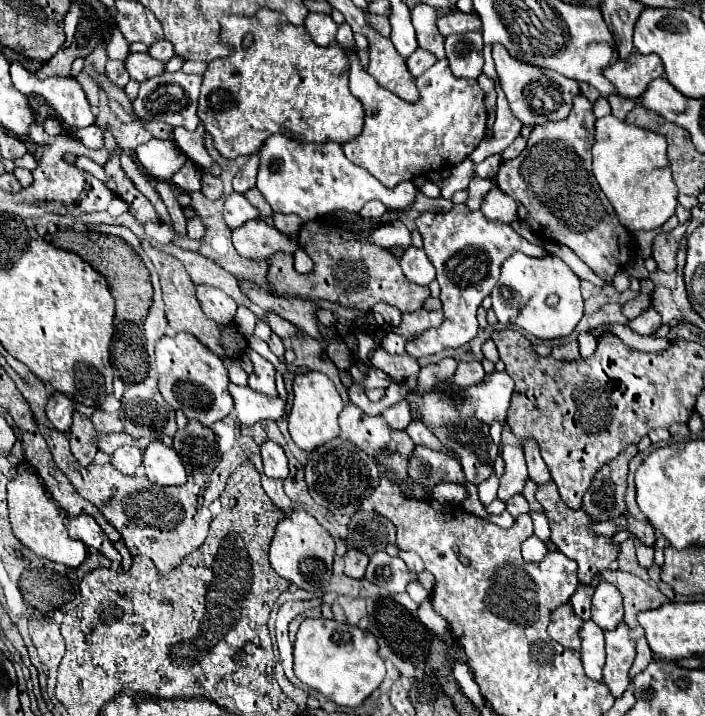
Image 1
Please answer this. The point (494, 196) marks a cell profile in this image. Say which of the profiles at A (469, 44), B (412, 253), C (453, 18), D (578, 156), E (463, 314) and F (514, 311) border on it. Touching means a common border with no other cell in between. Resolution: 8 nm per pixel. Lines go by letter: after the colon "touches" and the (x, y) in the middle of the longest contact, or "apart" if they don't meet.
A: apart
B: apart
C: apart
D: touches (511, 197)
E: touches (493, 219)
F: apart

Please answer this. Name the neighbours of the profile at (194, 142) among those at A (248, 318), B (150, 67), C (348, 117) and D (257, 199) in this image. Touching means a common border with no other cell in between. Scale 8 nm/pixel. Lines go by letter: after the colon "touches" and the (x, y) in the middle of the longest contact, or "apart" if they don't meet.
A: apart
B: apart
C: touches (204, 126)
D: apart

